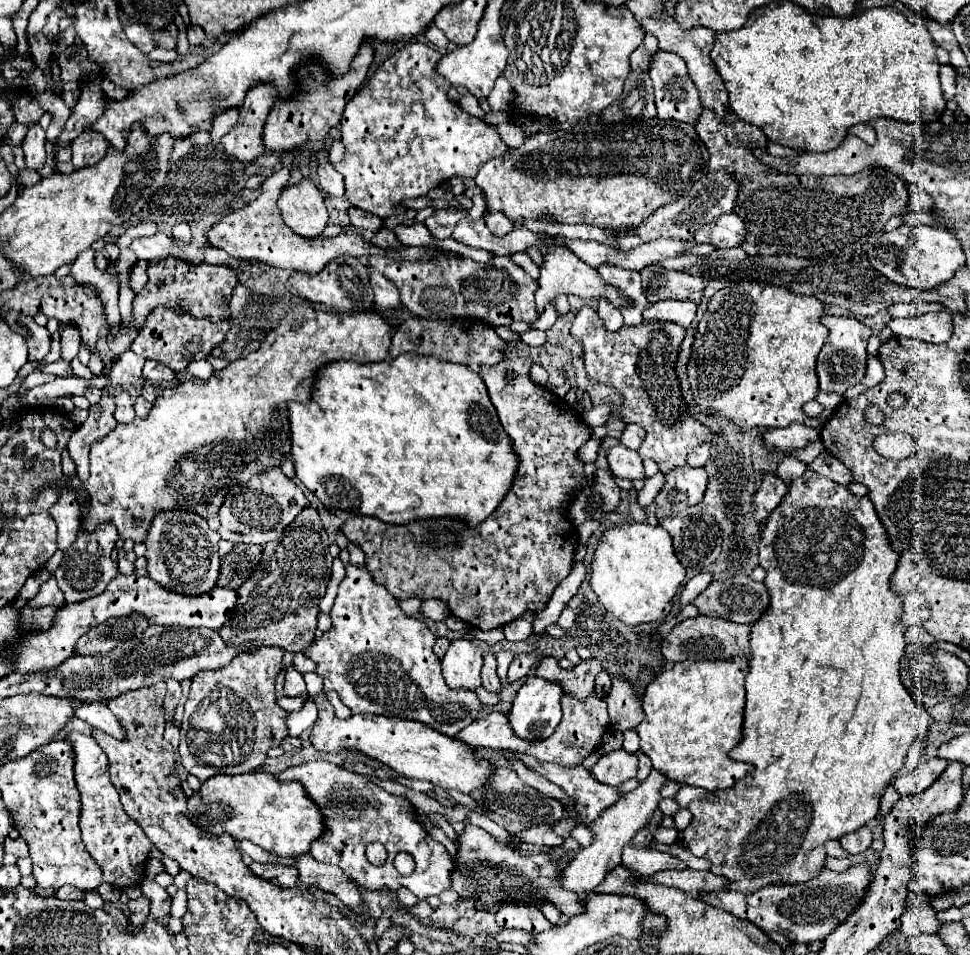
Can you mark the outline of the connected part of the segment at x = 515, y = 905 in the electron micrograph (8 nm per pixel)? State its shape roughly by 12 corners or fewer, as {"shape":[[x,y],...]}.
{"shape":[[502,902],[496,912],[500,928],[532,934],[554,926],[526,902]]}

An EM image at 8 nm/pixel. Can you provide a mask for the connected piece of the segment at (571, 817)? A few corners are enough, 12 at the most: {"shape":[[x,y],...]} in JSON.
{"shape":[[526,754],[526,766],[560,786],[572,808],[552,830],[568,838],[618,802],[620,786],[584,766],[554,766]]}

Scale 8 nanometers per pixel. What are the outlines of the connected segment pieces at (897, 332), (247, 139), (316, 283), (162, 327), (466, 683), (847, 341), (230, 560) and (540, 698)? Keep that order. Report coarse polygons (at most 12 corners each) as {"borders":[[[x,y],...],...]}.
{"borders":[[[928,312],[890,320],[894,336],[942,344],[952,338],[952,314]],[[272,82],[248,90],[222,138],[240,162],[266,152],[262,132],[276,100]],[[354,256],[318,274],[292,272],[290,294],[340,312],[374,306],[368,268]],[[156,306],[132,350],[184,372],[222,344],[230,320]],[[458,638],[442,658],[448,686],[480,686],[482,648]],[[824,316],[820,392],[844,394],[866,370],[872,330],[856,318]],[[260,544],[234,546],[218,586],[238,590],[254,574]],[[528,678],[508,712],[520,738],[548,738],[562,718],[560,682]]]}

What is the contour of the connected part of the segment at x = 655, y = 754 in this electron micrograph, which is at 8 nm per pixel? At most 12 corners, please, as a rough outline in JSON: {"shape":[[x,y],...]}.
{"shape":[[748,658],[678,662],[642,698],[640,750],[710,792],[754,770]]}

